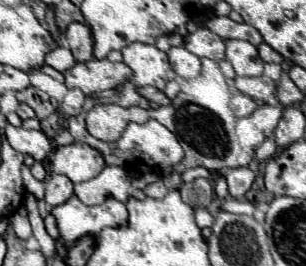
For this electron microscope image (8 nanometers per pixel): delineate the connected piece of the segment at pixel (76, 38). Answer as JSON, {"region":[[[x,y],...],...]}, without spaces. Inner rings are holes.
{"region":[[[73,22],[67,32],[65,32],[67,40],[69,40],[69,46],[71,46],[71,52],[73,52],[73,58],[77,62],[89,62],[93,58],[93,40],[91,40],[91,32],[85,24],[79,24],[79,22]]]}

